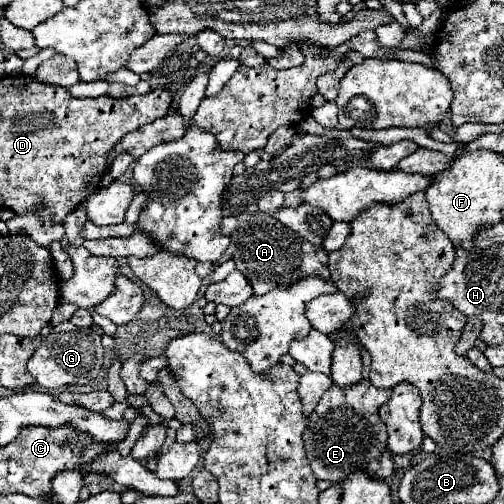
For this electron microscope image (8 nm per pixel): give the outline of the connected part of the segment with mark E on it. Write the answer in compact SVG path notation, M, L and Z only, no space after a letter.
M362 380L352 388L332 386L320 398L314 412L308 416L308 430L304 432L304 448L310 466L318 480L342 482L352 472L366 470L366 466L382 456L386 450L386 426L378 416L378 408L388 400L390 390L376 388L370 380Z

